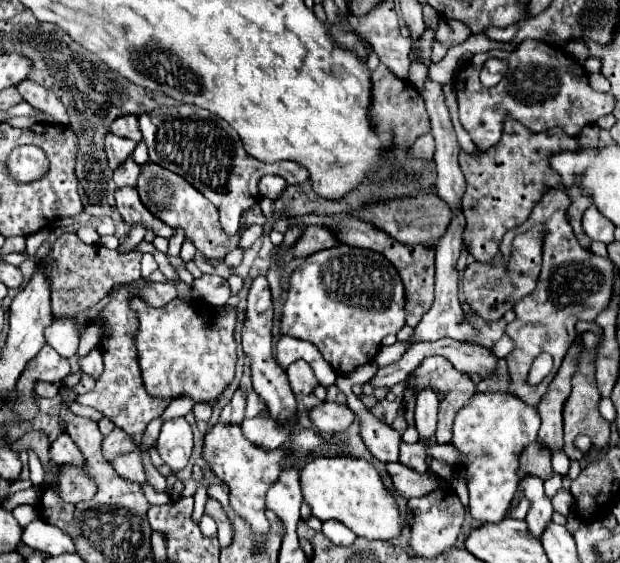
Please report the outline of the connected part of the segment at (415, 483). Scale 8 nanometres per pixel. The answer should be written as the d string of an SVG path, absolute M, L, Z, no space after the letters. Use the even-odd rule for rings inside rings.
M388 463L386 471L394 483L394 489L406 499L422 497L422 495L438 489L438 477L432 477L428 473L420 475L402 463Z

